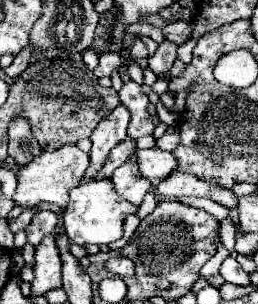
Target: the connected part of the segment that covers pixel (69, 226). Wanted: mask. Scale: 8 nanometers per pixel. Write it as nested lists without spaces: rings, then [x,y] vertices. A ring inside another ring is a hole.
[[[99,180],[99,182],[85,182],[79,188],[71,190],[71,200],[63,216],[63,228],[71,242],[83,246],[83,244],[111,244],[123,236],[123,222],[129,214],[137,212],[137,206],[123,200],[117,192],[111,180]]]

